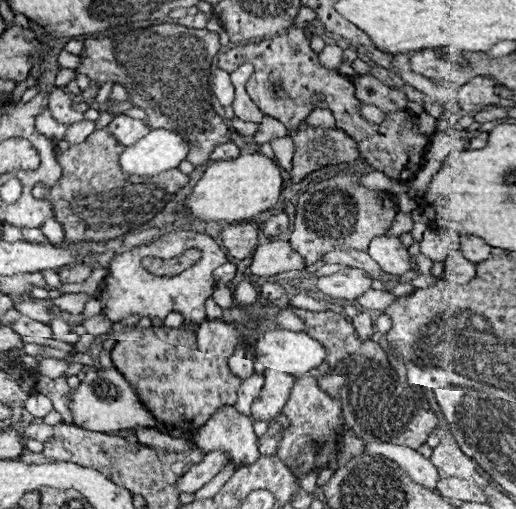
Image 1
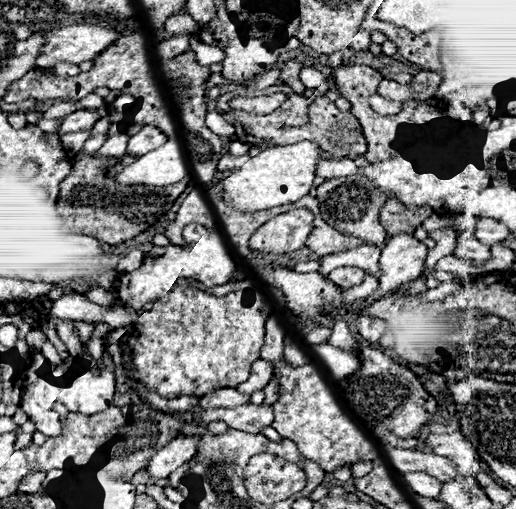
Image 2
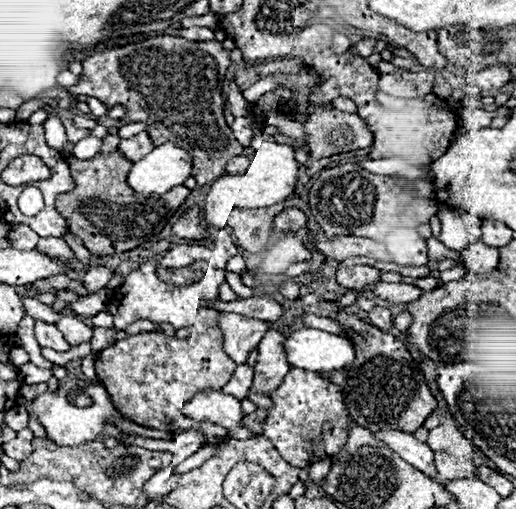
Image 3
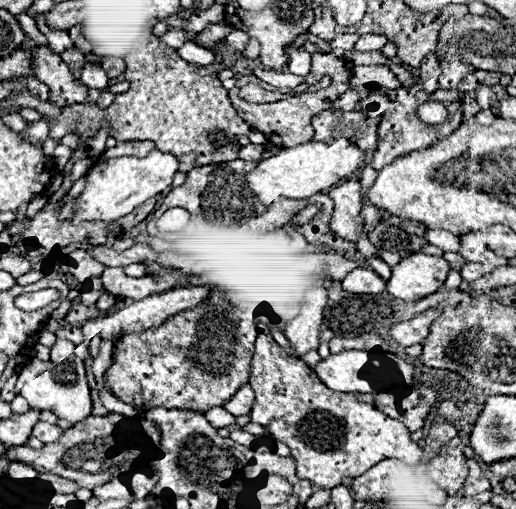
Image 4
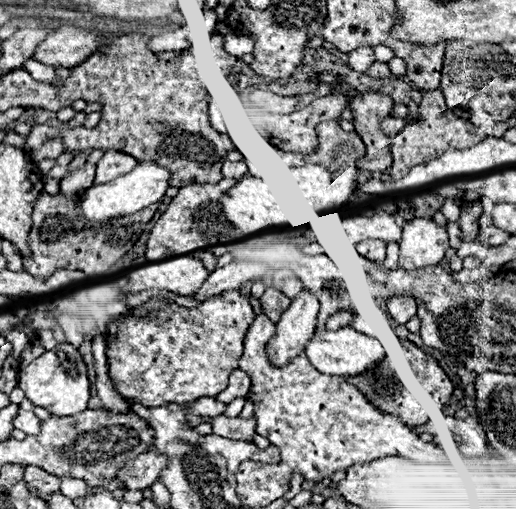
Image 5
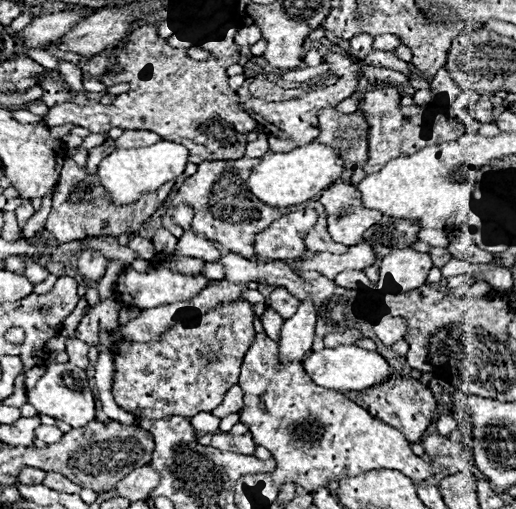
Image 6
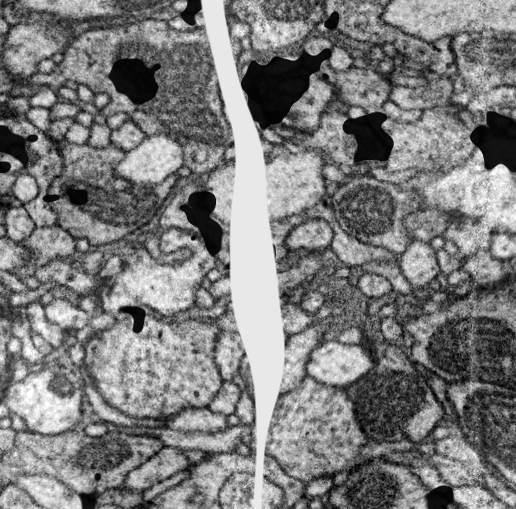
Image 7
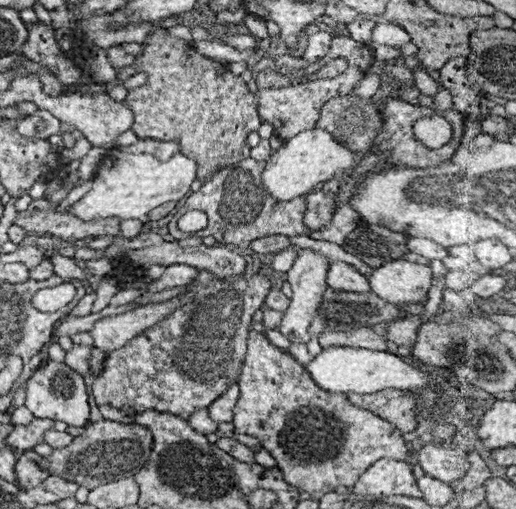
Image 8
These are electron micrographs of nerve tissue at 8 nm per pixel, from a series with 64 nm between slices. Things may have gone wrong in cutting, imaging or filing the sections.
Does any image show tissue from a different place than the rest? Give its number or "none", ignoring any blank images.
none

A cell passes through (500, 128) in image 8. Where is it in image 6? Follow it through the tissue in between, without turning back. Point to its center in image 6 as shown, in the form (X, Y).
(482, 109)

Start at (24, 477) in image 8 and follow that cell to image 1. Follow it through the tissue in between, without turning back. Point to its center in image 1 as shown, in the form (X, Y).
(32, 501)

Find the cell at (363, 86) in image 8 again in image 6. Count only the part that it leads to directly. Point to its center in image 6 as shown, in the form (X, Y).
(351, 105)

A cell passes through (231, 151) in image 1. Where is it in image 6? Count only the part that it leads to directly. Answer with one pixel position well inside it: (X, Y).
(259, 149)

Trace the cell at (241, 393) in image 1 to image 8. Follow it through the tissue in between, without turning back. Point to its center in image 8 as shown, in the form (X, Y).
(223, 412)

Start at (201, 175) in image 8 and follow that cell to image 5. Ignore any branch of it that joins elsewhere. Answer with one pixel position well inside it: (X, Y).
(147, 103)

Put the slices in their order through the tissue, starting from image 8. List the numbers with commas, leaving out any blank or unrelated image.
8, 4, 6, 5, 2, 7, 3, 1

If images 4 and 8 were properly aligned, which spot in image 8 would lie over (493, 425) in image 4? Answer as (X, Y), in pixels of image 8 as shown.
(491, 423)

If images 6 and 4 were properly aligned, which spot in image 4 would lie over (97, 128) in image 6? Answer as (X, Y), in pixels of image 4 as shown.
(91, 137)

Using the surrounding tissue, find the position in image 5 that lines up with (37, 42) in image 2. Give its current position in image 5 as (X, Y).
(18, 46)

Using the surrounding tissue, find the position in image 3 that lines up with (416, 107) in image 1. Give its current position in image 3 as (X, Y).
(437, 90)

